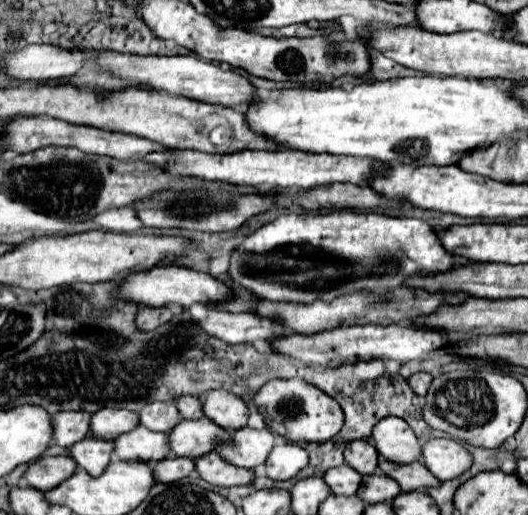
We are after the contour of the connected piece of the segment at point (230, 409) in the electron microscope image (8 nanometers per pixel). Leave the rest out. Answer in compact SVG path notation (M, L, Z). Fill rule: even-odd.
M212 389L200 395L200 399L204 417L212 419L222 429L240 429L246 425L250 409L238 395L224 389Z

